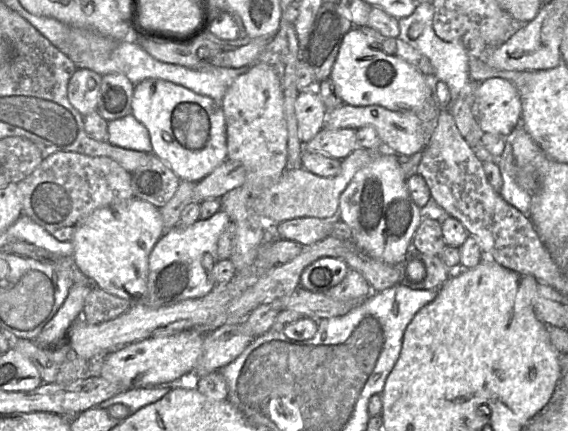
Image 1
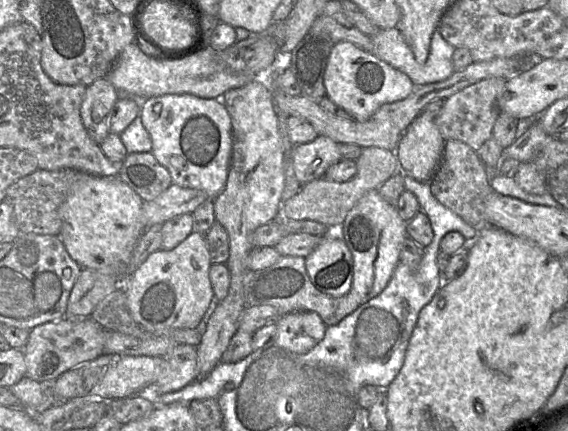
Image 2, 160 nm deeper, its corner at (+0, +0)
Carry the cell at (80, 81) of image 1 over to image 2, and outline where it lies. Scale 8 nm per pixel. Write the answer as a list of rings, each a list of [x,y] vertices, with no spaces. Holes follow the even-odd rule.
[[[99,78],[88,85],[81,104],[83,125],[91,138],[100,145],[110,133],[108,119],[119,98],[119,92],[107,79]]]

